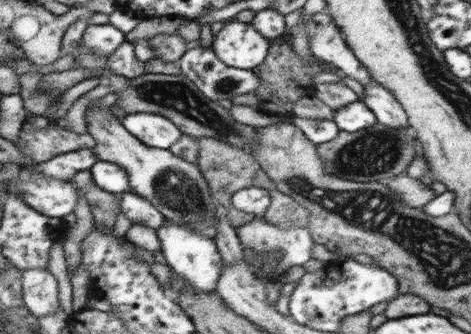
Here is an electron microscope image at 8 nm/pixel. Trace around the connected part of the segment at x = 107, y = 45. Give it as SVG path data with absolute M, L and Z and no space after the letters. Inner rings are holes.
M110 23L87 25L78 53L110 55L124 41L126 41L125 34Z

